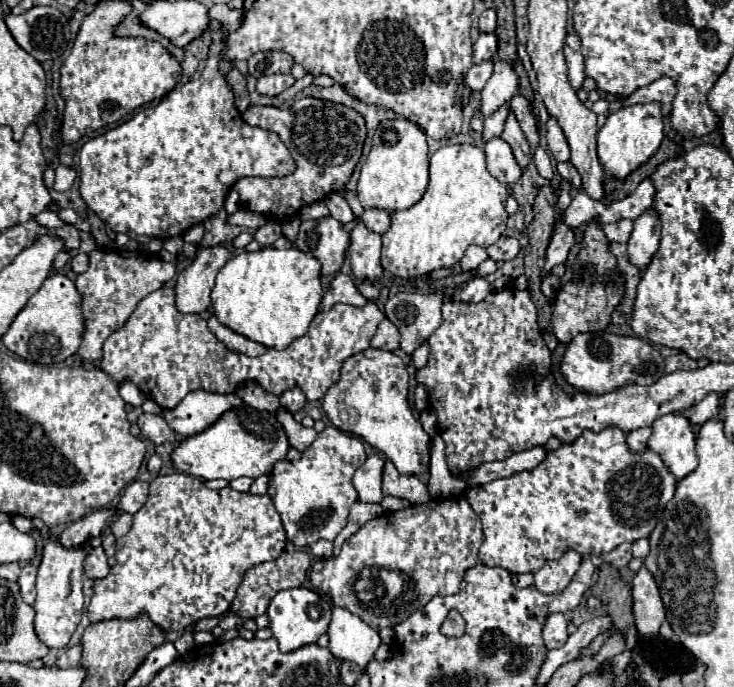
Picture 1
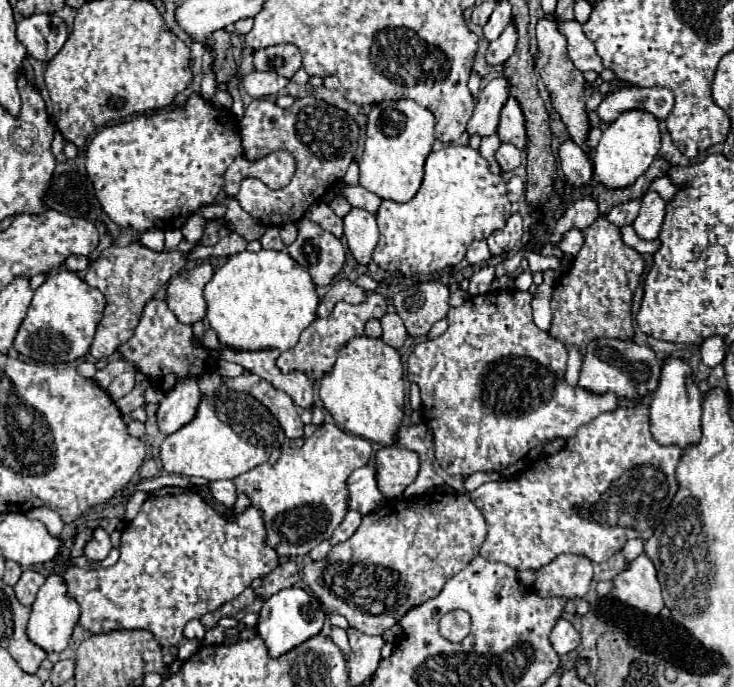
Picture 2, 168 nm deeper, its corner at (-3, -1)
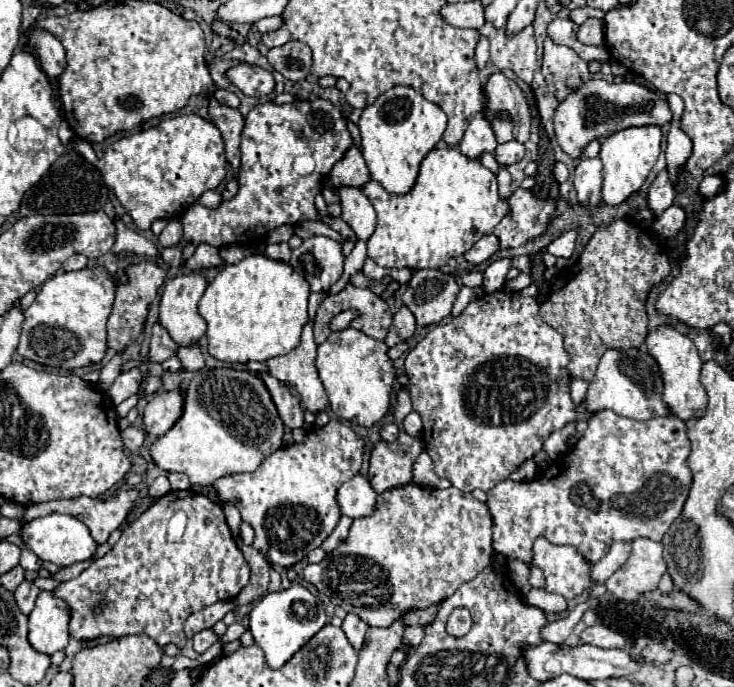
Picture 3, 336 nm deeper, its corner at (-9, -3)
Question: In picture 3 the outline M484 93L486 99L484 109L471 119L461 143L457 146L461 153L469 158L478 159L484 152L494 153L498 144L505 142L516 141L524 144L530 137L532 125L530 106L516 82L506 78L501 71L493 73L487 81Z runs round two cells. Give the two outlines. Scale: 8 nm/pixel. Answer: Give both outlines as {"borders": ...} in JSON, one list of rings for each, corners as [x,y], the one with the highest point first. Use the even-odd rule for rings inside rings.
{"borders":[[[[501,71],[493,73],[484,88],[484,113],[497,137],[498,144],[529,140],[531,123],[530,106],[521,88]]],[[[482,110],[471,119],[457,147],[465,156],[478,159],[484,152],[494,153],[497,146],[497,137]]]]}

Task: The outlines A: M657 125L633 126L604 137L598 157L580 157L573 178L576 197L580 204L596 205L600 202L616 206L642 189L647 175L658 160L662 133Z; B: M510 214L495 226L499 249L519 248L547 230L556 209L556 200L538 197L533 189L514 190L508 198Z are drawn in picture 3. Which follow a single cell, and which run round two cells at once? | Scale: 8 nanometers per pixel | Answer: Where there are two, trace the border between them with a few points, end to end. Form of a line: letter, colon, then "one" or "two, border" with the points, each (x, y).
A: two, border (598, 156), (603, 173), (600, 189), (602, 200)
B: one

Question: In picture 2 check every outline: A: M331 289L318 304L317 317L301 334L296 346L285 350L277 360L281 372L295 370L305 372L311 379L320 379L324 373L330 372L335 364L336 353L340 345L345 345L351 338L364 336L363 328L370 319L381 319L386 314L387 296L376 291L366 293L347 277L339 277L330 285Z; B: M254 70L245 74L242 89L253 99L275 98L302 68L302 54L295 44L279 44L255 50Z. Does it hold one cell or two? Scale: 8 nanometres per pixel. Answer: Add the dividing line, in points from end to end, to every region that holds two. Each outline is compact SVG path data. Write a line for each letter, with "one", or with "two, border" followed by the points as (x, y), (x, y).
A: two, border (368, 293), (360, 303), (353, 304), (342, 300), (339, 301), (325, 317), (318, 318)
B: two, border (254, 70), (272, 70), (290, 80)

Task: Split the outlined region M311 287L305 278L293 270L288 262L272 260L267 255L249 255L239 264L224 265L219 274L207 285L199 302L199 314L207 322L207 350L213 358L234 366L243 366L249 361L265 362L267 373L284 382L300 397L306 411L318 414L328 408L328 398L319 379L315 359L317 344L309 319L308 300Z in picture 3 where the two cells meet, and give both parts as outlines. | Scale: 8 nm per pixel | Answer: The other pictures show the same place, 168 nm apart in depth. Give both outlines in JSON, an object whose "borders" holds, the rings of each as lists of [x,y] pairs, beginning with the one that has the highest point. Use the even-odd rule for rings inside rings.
{"borders":[[[[249,255],[239,264],[224,265],[219,274],[207,285],[199,302],[199,314],[207,322],[207,350],[213,358],[234,366],[249,361],[266,362],[297,349],[303,327],[310,323],[308,311],[311,287],[305,278],[293,270],[288,262],[272,260],[267,255]]],[[[308,323],[303,327],[300,337],[300,343],[297,349],[282,354],[282,356],[274,356],[264,363],[267,367],[267,373],[277,378],[280,382],[284,382],[292,391],[300,397],[300,404],[306,411],[318,414],[322,410],[328,408],[328,398],[323,387],[323,382],[319,379],[315,359],[317,355],[317,344],[314,342],[312,323]]]]}

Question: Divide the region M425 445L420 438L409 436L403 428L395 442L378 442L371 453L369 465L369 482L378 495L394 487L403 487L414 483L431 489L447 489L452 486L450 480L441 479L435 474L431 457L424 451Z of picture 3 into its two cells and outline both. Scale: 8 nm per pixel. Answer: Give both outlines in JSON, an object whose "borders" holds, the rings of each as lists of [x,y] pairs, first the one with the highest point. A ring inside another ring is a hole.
{"borders":[[[[403,428],[395,442],[378,442],[371,453],[369,482],[378,495],[394,487],[413,483],[415,462],[425,445],[420,438],[409,436]]],[[[423,451],[418,461],[415,462],[413,475],[413,483],[425,488],[447,489],[452,486],[450,480],[441,479],[435,474],[431,457],[429,457],[427,451]]]]}

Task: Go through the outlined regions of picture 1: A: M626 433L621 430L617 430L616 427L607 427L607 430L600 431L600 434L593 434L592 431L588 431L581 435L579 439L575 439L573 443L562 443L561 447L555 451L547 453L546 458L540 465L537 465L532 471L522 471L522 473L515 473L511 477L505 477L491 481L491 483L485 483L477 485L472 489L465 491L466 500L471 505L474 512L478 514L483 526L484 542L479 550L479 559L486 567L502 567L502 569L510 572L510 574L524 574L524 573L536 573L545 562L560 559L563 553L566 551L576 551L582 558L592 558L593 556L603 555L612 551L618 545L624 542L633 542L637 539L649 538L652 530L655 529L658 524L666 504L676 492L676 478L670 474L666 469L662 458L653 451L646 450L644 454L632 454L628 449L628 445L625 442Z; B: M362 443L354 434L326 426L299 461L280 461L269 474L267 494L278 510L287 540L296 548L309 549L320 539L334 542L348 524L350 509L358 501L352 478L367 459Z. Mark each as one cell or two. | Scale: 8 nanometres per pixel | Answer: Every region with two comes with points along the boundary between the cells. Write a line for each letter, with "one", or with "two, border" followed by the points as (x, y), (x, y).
A: one
B: one

